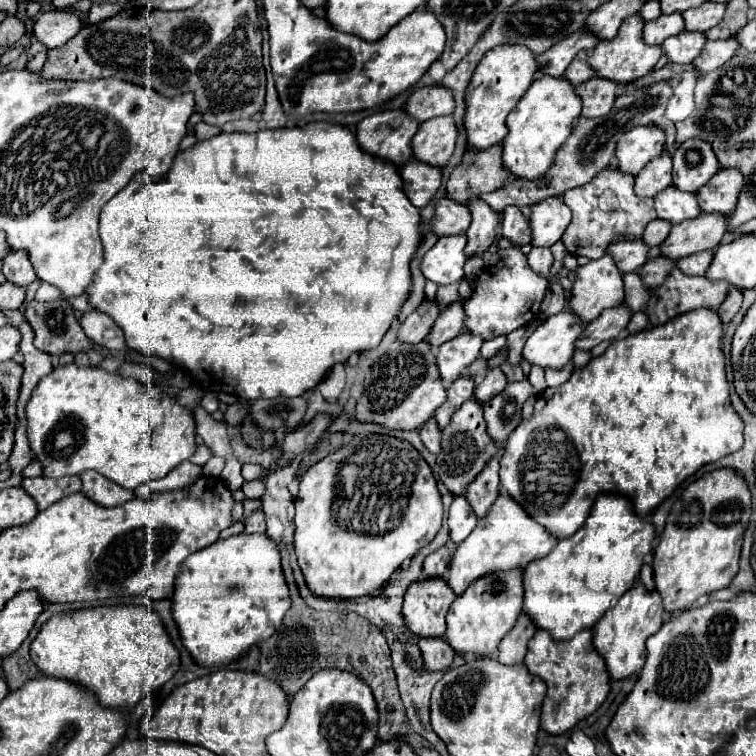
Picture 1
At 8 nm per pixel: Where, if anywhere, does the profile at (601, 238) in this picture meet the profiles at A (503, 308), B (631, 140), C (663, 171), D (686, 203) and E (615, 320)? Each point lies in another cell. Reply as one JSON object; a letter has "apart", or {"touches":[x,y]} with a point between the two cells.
{"A":"apart","B":{"touches":[623,172]},"C":{"touches":[636,194]},"D":{"touches":[654,208]},"E":"apart"}

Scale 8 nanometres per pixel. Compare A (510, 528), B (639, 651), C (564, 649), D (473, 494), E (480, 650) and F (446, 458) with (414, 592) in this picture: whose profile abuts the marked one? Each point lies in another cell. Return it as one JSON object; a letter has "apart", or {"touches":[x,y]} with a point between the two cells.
{"A":{"touches":[448,586]},"B":"apart","C":"apart","D":"apart","E":{"touches":[445,616]},"F":"apart"}

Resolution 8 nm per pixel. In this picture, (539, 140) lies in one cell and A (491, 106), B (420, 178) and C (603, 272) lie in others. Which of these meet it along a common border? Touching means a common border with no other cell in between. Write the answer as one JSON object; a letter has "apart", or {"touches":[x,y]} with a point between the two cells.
{"A":{"touches":[511,111]},"B":"apart","C":"apart"}

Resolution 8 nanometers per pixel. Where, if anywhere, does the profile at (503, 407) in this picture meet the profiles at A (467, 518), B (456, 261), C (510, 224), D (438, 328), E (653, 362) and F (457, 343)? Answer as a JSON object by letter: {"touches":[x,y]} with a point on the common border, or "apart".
{"A":"apart","B":"apart","C":"apart","D":"apart","E":{"touches":[511,433]},"F":"apart"}

